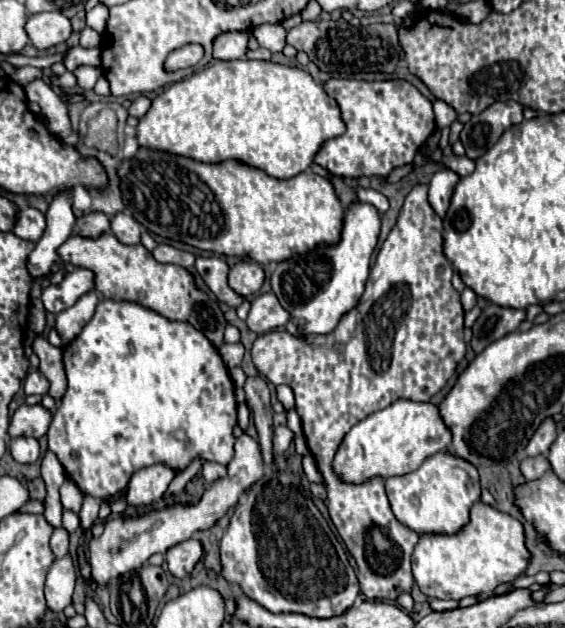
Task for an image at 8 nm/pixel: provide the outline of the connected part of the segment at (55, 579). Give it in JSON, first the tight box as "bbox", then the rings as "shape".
{"bbox":[46,556,76,612],"shape":[[[70,556],[56,560],[46,578],[46,602],[52,612],[62,612],[72,604],[72,592],[76,586],[76,564]]]}

